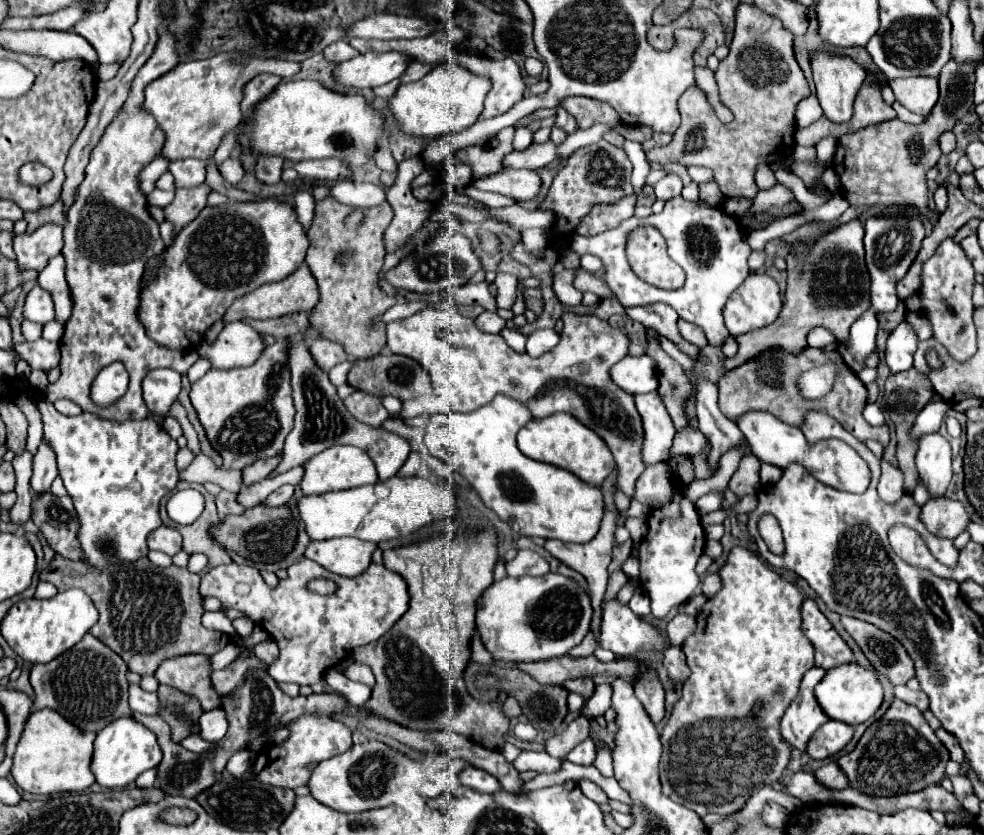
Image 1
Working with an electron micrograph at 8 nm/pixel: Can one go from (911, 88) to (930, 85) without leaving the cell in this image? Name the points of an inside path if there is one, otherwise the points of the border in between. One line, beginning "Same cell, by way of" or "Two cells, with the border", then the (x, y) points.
Same cell, by way of (921, 87)

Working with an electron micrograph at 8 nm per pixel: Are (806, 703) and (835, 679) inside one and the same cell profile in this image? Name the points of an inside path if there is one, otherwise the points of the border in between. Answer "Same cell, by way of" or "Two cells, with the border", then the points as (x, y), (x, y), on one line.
Two cells, with the border (826, 671), (826, 675), (814, 688), (813, 693), (816, 697), (816, 702), (818, 702), (820, 708), (829, 719)

